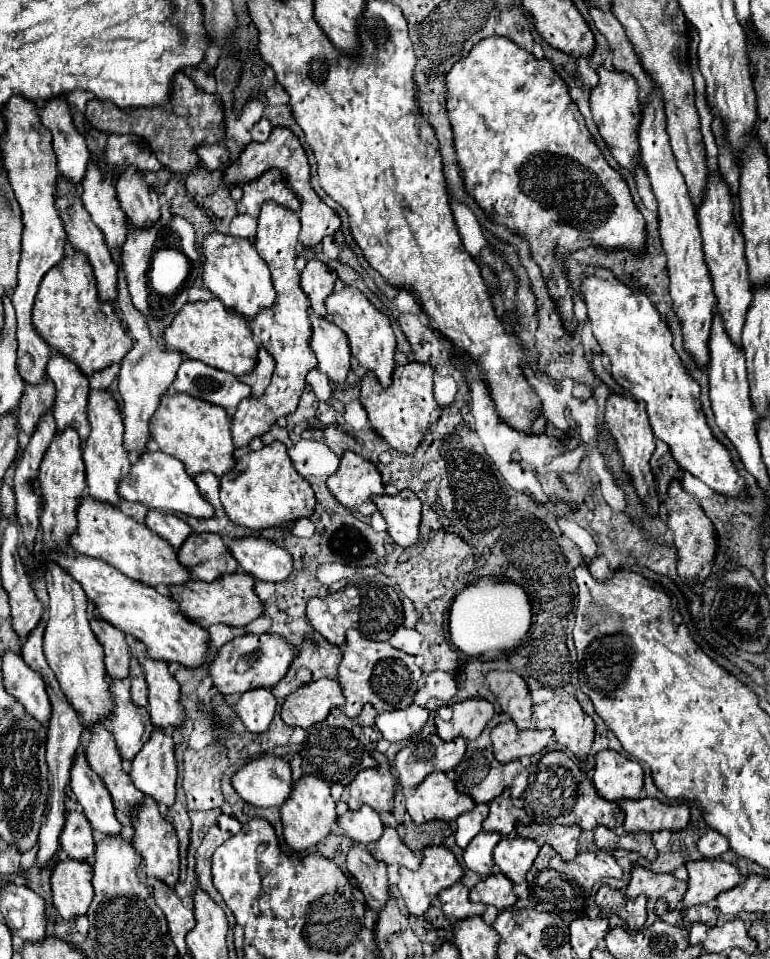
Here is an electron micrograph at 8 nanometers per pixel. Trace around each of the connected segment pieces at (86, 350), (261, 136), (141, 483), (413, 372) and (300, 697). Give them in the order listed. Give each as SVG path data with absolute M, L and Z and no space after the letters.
M78 251L72 257L64 257L44 275L36 295L32 323L52 349L74 361L86 375L106 369L112 363L120 363L132 349L132 339L120 315L110 301L100 301L92 265L86 255Z
M262 118L251 129L251 136L254 141L264 142L270 136L272 132L272 126L268 119Z
M162 451L156 453L144 453L140 459L132 465L130 473L120 479L118 483L118 495L132 503L142 503L150 509L158 511L178 511L190 517L214 517L214 507L204 501L196 489L194 479L184 471L182 461L164 455Z
M418 361L396 365L390 387L382 387L370 371L360 379L360 401L368 411L368 419L374 431L378 431L384 441L400 453L414 453L420 437L426 433L426 429L430 429L430 425L434 425L434 421L438 421L442 413L442 407L432 395L432 379L434 369Z
M318 679L290 693L282 705L282 721L290 727L310 729L326 719L332 707L342 707L344 697L338 681Z

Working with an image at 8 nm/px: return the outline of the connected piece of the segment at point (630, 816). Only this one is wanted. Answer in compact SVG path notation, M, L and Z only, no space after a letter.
M622 799L618 801L624 811L624 829L626 831L682 831L690 821L690 809L686 803L666 805L658 799Z

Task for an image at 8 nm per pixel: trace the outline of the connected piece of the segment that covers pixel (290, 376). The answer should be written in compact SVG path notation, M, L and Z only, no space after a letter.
M266 201L262 205L262 211L258 215L258 231L254 247L258 255L268 263L272 273L272 283L276 289L276 301L270 309L262 309L258 317L252 321L252 331L256 339L266 347L266 351L274 357L276 369L272 375L272 383L264 391L264 395L258 399L258 403L240 403L234 417L232 417L232 439L234 447L242 449L250 445L254 437L262 437L278 417L286 417L298 407L300 395L304 391L304 377L310 369L314 369L316 357L310 349L310 321L308 321L308 297L300 287L300 273L296 271L296 243L300 233L300 219L298 213L274 203Z

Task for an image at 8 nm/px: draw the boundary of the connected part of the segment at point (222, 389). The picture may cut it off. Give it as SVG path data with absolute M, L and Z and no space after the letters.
M186 359L180 365L172 389L200 397L220 407L236 407L242 399L250 397L250 387L246 383L238 381L230 373L212 369L194 359Z

